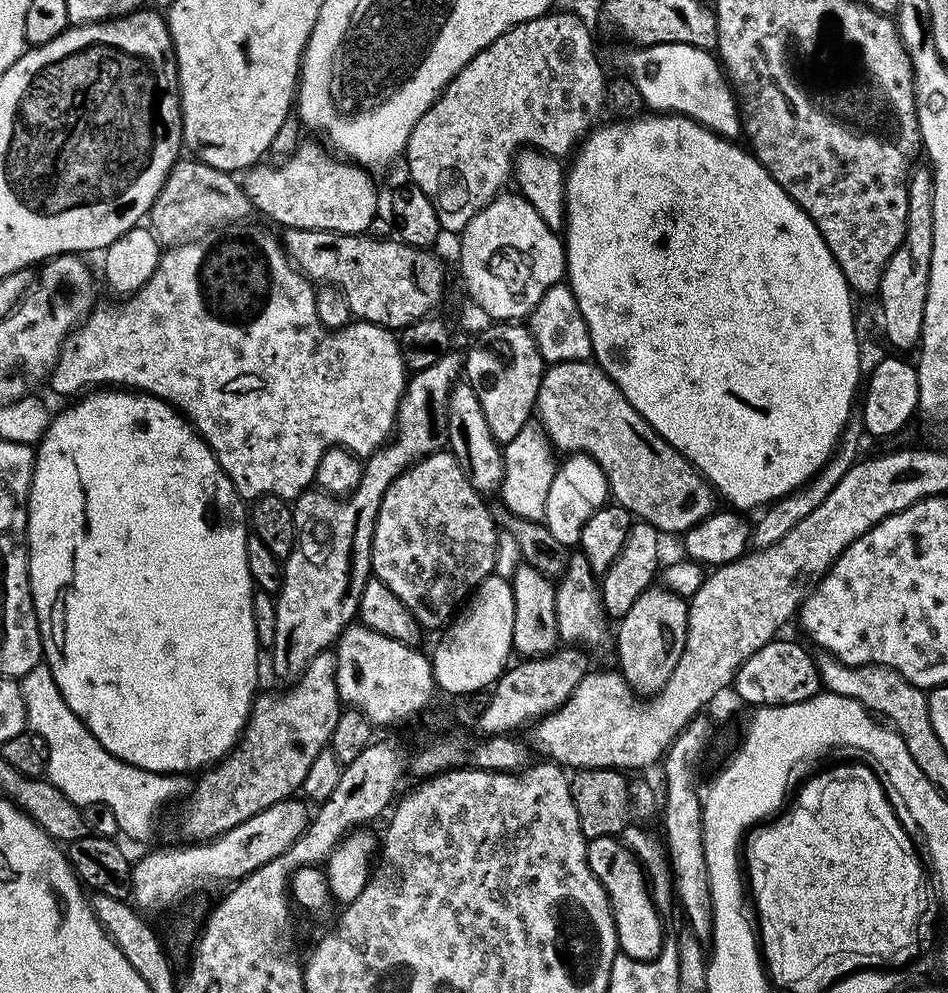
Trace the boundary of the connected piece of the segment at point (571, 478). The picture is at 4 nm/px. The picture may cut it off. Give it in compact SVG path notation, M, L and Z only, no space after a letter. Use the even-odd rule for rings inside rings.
M572 454L568 461L561 463L556 469L551 483L550 494L547 495L546 510L542 523L548 527L550 534L558 538L558 542L569 546L579 545L582 526L594 510L609 503L608 479L601 461L590 455Z

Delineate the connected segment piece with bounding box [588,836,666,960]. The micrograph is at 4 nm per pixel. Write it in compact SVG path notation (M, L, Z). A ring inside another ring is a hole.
M615 836L600 837L588 842L588 861L590 870L602 882L614 914L616 942L619 951L635 960L652 960L664 945L666 929L660 921L660 912L648 893L644 872L640 869L637 853L627 848L623 839Z

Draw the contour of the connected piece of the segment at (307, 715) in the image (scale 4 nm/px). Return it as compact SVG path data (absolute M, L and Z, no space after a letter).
M335 651L318 653L314 662L306 666L303 674L285 688L288 688L285 692L268 692L265 696L258 697L252 704L248 725L241 736L239 733L232 751L223 760L199 773L198 779L192 785L192 791L183 801L184 809L180 812L180 832L185 836L185 841L213 840L223 832L234 830L238 822L246 822L246 818L254 818L254 814L301 791L307 772L304 764L313 765L314 758L318 757L319 752L329 747L342 711L336 681Z

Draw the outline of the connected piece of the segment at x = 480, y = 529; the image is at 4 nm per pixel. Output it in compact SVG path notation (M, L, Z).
M441 450L430 454L426 458L422 458L416 464L411 466L398 477L390 486L390 490L386 490L386 494L382 498L382 506L378 510L378 518L374 526L374 542L372 543L372 576L375 579L386 582L386 586L390 586L390 590L394 590L394 594L398 594L398 598L402 598L402 602L411 612L423 614L423 612L449 612L455 613L467 601L468 597L475 592L476 587L484 581L487 576L493 575L492 568L492 528L494 529L494 521L492 519L492 510L489 501L481 494L478 489L468 481L468 475L464 472L464 468L458 462L458 458L453 456L451 451Z

